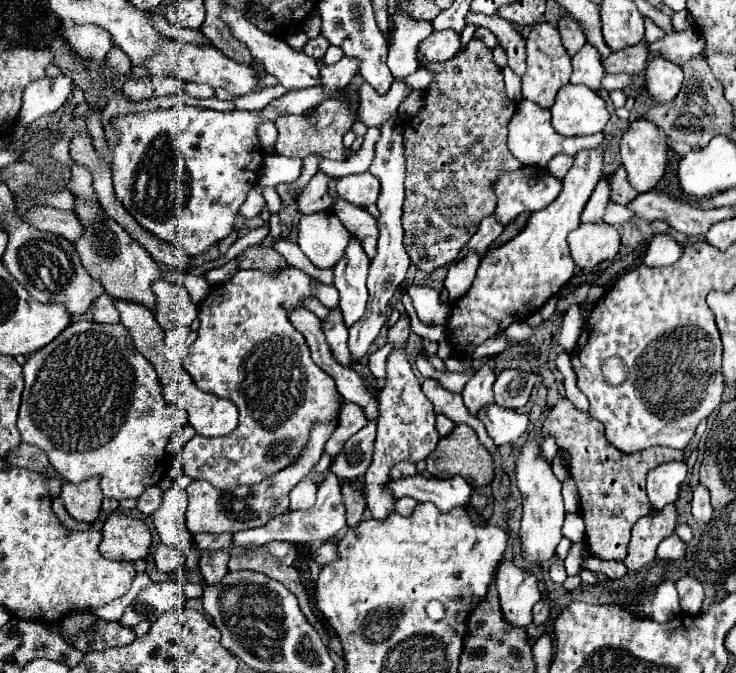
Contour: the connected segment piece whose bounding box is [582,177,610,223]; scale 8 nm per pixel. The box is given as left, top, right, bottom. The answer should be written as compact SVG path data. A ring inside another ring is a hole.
M602 177L602 181L598 183L598 187L594 189L592 197L588 199L584 211L582 211L582 223L600 223L602 215L604 215L604 207L608 203L608 183L606 177Z

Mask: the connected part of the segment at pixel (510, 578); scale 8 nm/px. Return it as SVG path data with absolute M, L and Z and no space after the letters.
M514 563L498 565L496 589L504 619L510 625L528 627L532 623L532 607L542 599L537 578Z

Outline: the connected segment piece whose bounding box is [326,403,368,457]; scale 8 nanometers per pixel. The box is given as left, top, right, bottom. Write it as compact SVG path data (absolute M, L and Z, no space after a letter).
M346 403L342 407L342 413L340 413L340 423L338 423L336 431L332 433L332 437L328 439L328 443L326 443L326 453L330 453L330 457L336 457L342 451L344 443L354 433L358 433L366 425L366 421L368 421L366 413L364 413L364 409L360 405Z

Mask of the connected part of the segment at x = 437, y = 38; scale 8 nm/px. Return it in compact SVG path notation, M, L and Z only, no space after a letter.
M452 29L444 31L432 31L430 37L426 37L420 43L418 49L418 59L428 59L428 61L448 61L460 51L460 33Z

